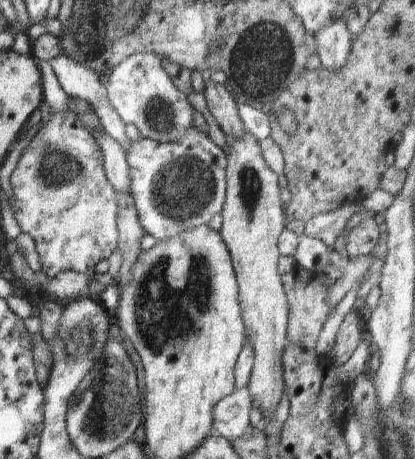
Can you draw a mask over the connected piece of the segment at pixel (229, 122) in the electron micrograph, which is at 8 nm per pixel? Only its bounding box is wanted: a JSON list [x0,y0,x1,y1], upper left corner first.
[204,74,246,139]

